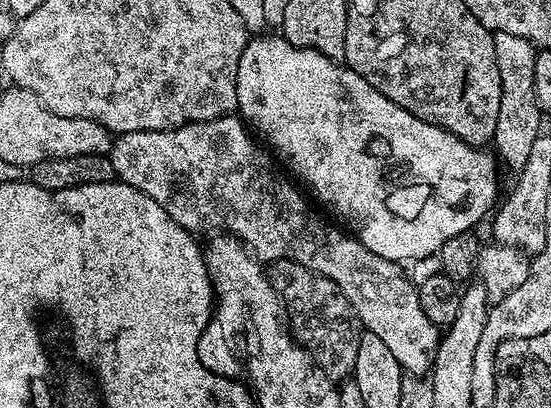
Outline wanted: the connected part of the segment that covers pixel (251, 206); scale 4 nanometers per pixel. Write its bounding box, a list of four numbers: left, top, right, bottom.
[110,114,442,377]

